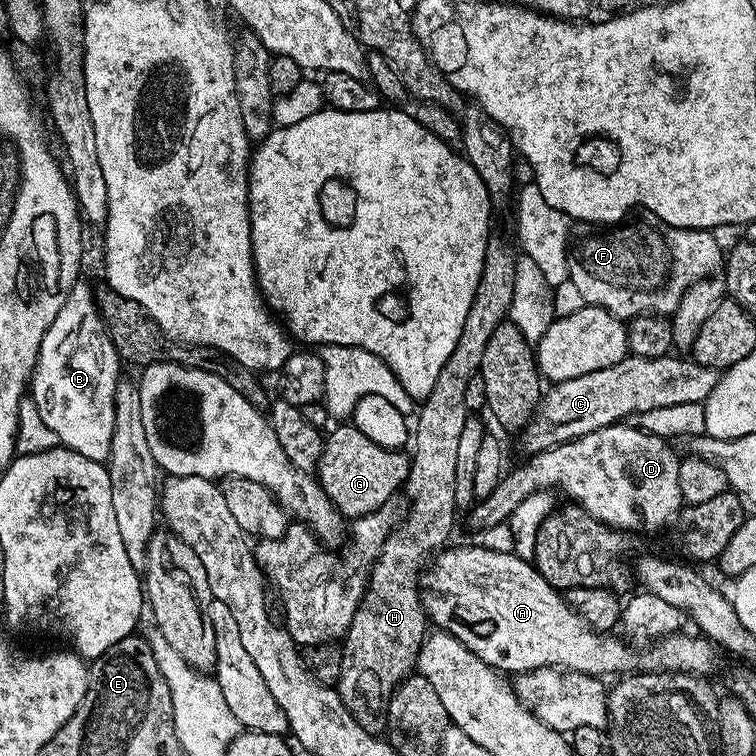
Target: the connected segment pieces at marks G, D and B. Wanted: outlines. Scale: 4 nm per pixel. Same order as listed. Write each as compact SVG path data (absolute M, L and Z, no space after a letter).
M344 422L341 428L336 428L332 433L327 433L326 439L323 441L321 450L321 458L318 467L318 479L320 486L326 498L330 498L330 502L338 509L346 518L355 518L365 516L374 510L378 510L388 500L393 499L397 495L396 492L405 487L408 483L408 465L409 457L403 451L395 448L383 448L374 442L370 442L370 438L366 438L366 434L362 434L362 430L358 430L356 425L351 422Z
M621 422L618 424L608 425L605 428L594 430L592 433L588 433L585 436L578 437L577 440L566 441L562 445L558 445L556 448L546 449L545 452L539 452L536 455L529 455L525 464L520 464L516 469L509 471L507 474L500 477L498 486L494 486L494 490L489 496L483 497L479 502L473 503L472 507L467 509L466 516L468 516L468 528L476 534L483 534L483 532L490 526L495 524L502 524L508 521L509 518L514 514L514 510L518 510L520 503L526 498L530 498L530 494L541 491L545 486L552 486L548 484L557 484L562 491L568 495L567 499L580 508L588 511L594 519L600 520L603 524L609 524L609 526L616 528L620 531L627 532L656 532L666 524L672 523L677 519L684 506L684 499L681 494L681 486L678 484L678 466L681 462L681 457L677 455L671 444L665 437L652 435L648 432L643 432L638 428L634 428L627 423Z
M78 282L70 290L58 318L50 322L50 330L42 338L36 366L32 370L30 397L37 404L42 422L57 435L63 447L82 454L82 458L107 461L114 434L114 406L116 405L116 385L122 379L122 361L114 342L104 325L104 319L96 308L96 293L93 285Z

